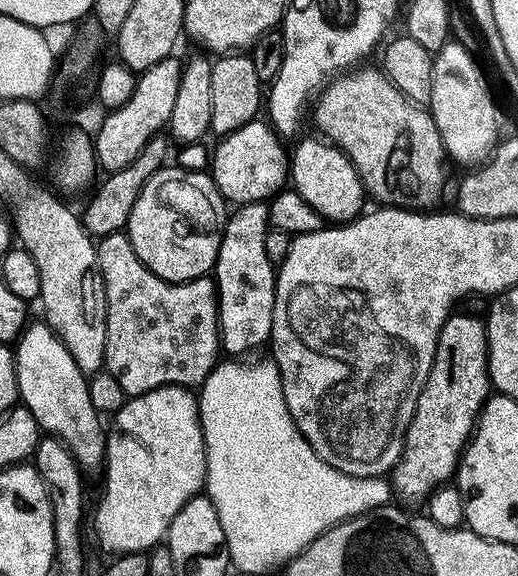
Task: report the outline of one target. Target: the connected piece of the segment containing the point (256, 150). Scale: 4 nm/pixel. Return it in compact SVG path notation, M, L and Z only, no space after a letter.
M267 121L246 124L219 145L211 155L210 173L225 202L237 207L264 204L285 189L290 178L290 154L284 151L285 143Z

